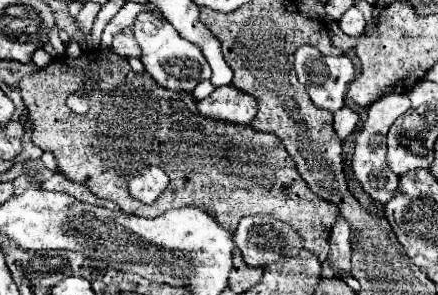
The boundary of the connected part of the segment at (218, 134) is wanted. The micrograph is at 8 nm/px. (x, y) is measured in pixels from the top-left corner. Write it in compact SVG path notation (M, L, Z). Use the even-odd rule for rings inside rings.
M105 49L105 51L85 51L85 53L83 53L81 57L77 57L77 59L71 59L71 57L55 59L55 61L51 61L49 67L43 67L43 69L37 69L37 71L33 71L33 73L27 73L27 75L19 81L19 89L21 89L21 97L23 97L23 101L25 101L25 107L27 107L27 111L29 111L29 119L31 119L31 123L33 123L33 143L35 143L37 147L41 147L43 151L51 151L51 153L55 155L59 173L63 173L65 177L69 177L69 181L77 181L77 183L89 187L89 189L93 191L93 195L97 195L97 197L115 201L115 203L121 207L121 211L131 213L131 215L141 215L141 217L157 217L157 215L161 215L165 209L177 209L177 207L183 207L183 205L199 205L199 207L205 207L209 213L215 213L217 221L219 221L225 229L229 229L231 233L237 229L239 219L245 217L245 215L273 215L273 217L277 217L277 219L281 219L281 221L293 225L293 229L295 229L295 231L301 235L301 239L305 241L305 249L313 251L321 261L327 259L327 255L329 255L329 233L331 233L331 225L335 223L337 207L333 207L331 201L319 199L319 197L309 189L309 185L307 185L307 183L303 181L303 177L297 173L295 161L289 157L287 149L275 141L273 133L259 133L259 131L255 131L255 129L249 129L249 125L233 125L233 123L223 123L223 121L213 121L213 119L201 117L201 115L197 113L195 99L191 97L191 93L169 91L169 89L157 85L157 83L153 81L153 77L149 77L149 73L143 73L143 75L135 73L135 71L129 67L129 63L127 63L125 57L121 57L121 55L113 53L113 51L107 51L107 49ZM93 75L99 77L99 89L97 89L95 93L89 93L89 95L87 95L89 111L87 111L85 115L79 115L79 113L75 113L75 111L69 109L67 97L69 97L69 95L81 95L81 97L85 97L85 95L81 93L81 83L83 83L85 79L93 77ZM141 163L157 163L157 165L159 165L161 169L165 169L165 173L171 177L169 187L167 187L153 203L149 203L149 205L145 205L145 203L141 203L141 201L137 201L137 199L133 199L133 197L129 195L129 191L127 191L127 181L131 179L131 175L135 173L135 169L141 167Z

